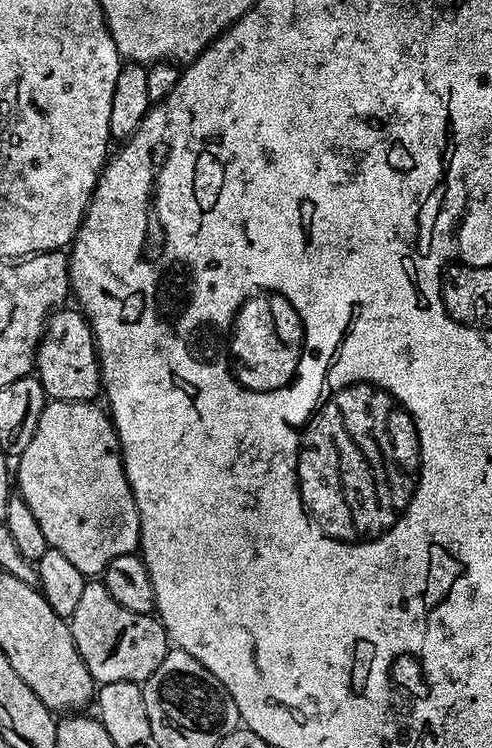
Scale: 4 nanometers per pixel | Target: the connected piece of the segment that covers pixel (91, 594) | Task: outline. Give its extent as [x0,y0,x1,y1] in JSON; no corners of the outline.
[70,582,170,685]

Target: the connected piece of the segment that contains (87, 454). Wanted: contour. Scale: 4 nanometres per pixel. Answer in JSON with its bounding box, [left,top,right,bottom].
[14,400,140,578]

